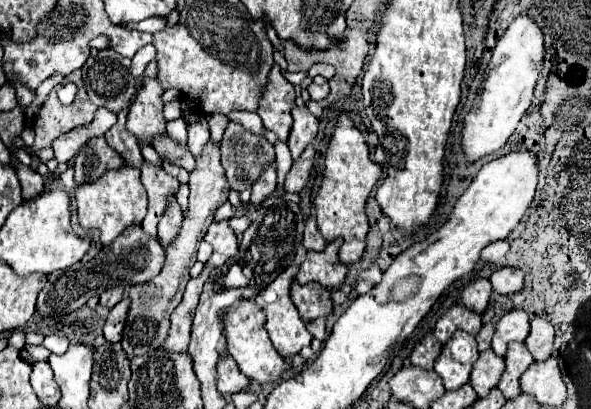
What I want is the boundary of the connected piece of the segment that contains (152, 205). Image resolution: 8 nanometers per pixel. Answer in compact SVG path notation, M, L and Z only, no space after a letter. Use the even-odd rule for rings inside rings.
M146 162L142 166L142 184L148 192L148 214L142 222L142 228L150 236L154 236L156 226L158 226L160 218L164 216L166 206L172 202L172 198L176 198L180 182L176 178L168 176L164 170L158 170Z

